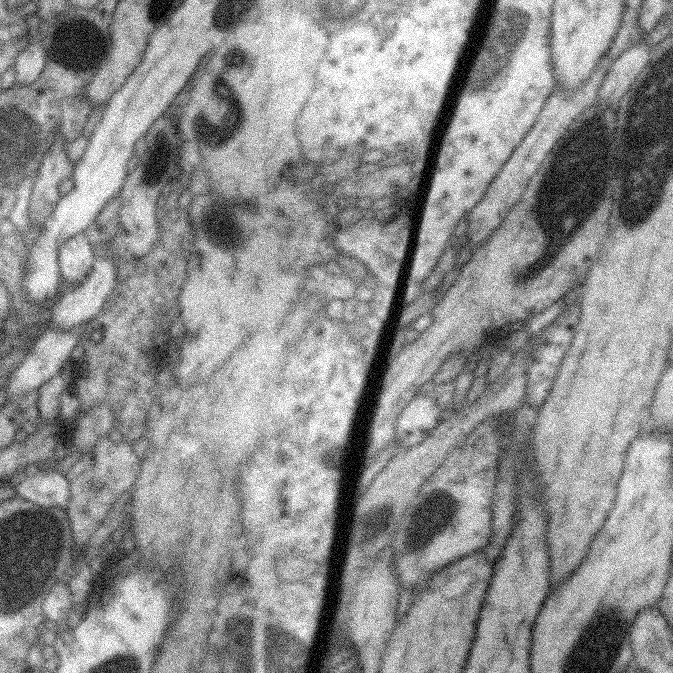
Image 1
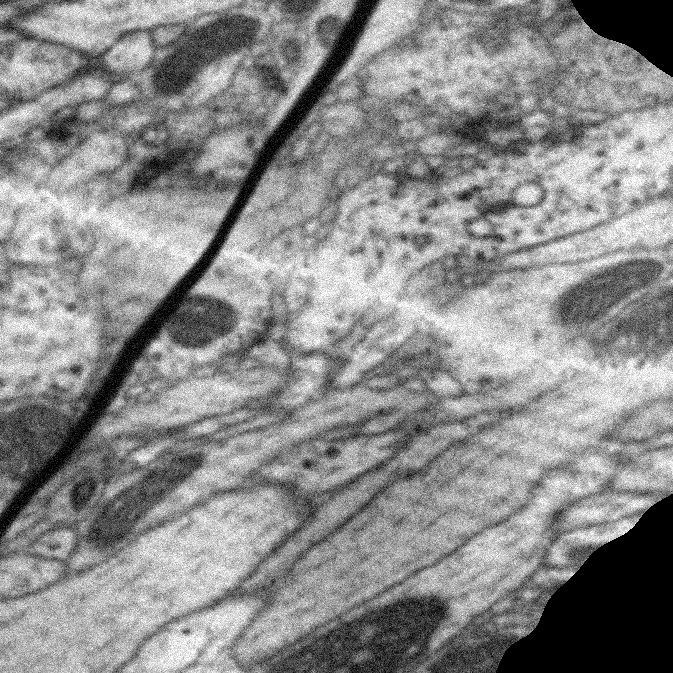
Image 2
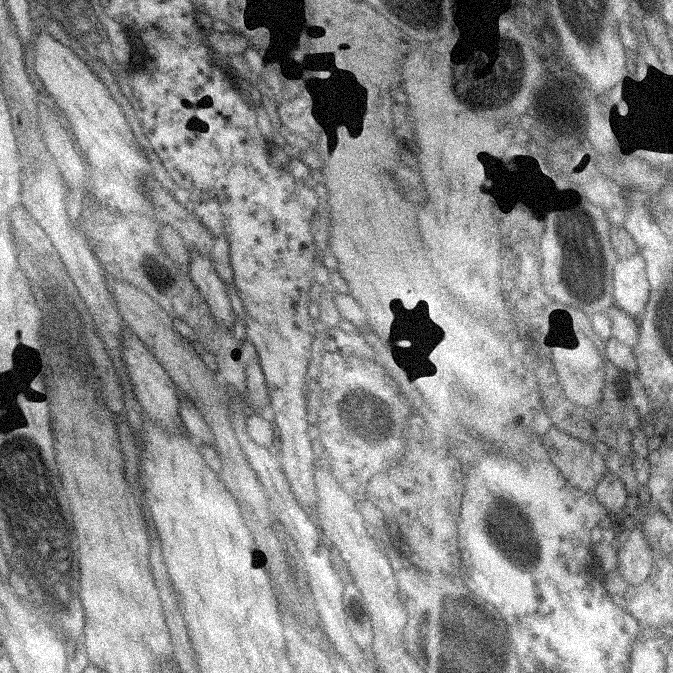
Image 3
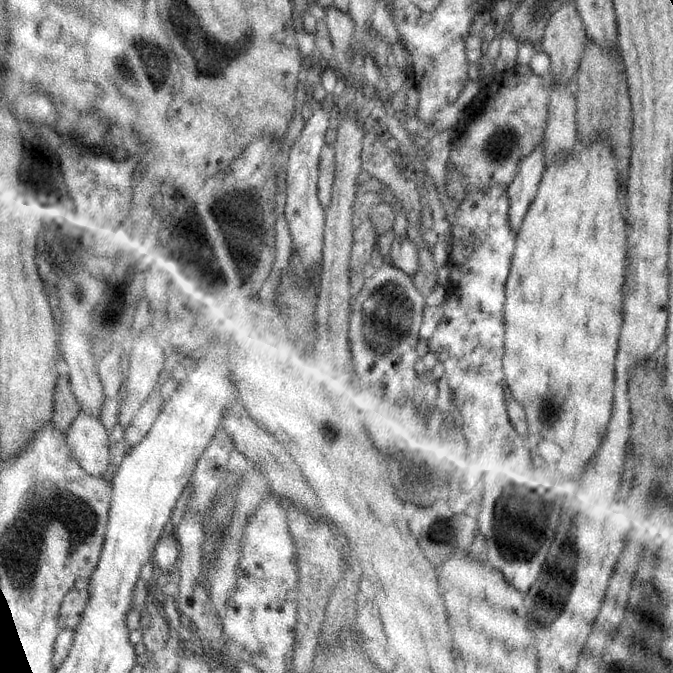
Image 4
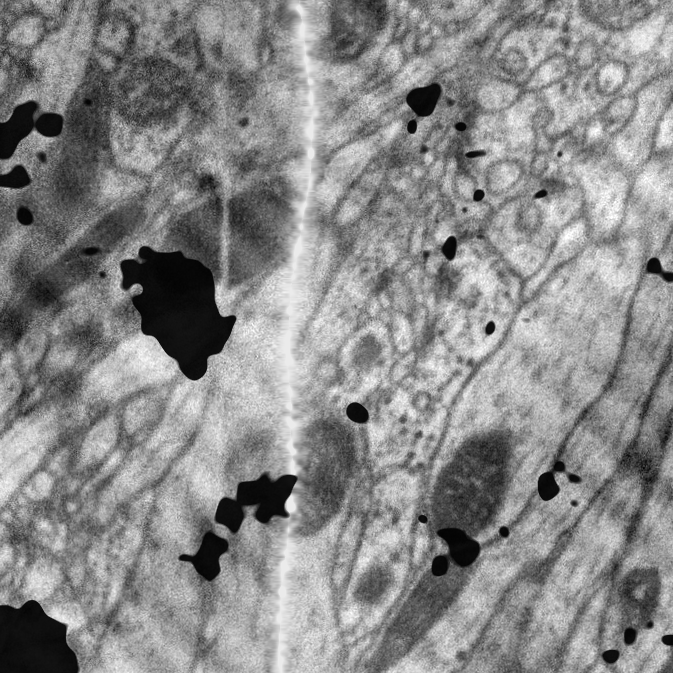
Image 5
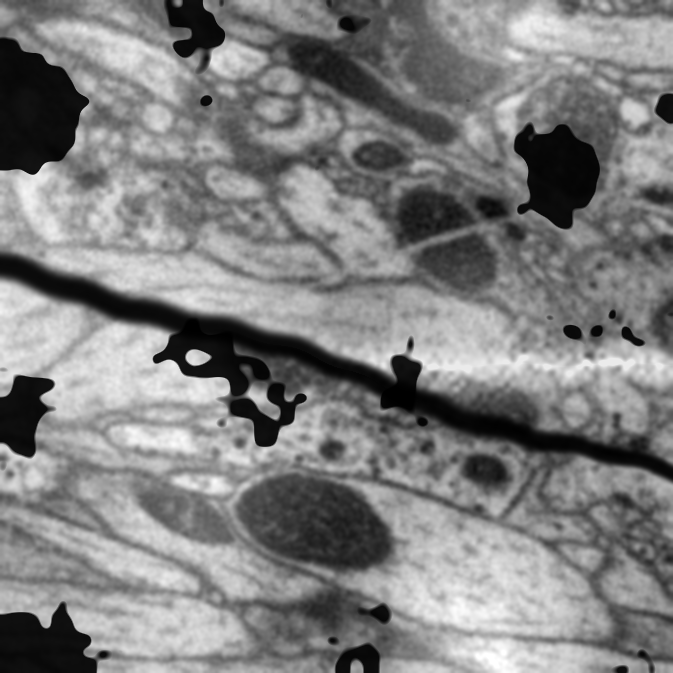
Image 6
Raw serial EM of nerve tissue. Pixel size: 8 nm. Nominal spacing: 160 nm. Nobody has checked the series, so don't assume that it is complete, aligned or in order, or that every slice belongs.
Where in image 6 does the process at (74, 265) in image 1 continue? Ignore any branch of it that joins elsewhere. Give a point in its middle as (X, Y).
(227, 57)

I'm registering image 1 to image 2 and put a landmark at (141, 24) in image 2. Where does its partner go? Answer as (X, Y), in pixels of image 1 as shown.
(65, 244)

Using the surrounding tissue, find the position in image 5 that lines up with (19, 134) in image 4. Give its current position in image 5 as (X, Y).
(88, 60)

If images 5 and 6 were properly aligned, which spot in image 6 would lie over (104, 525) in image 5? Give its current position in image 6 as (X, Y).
(137, 207)

